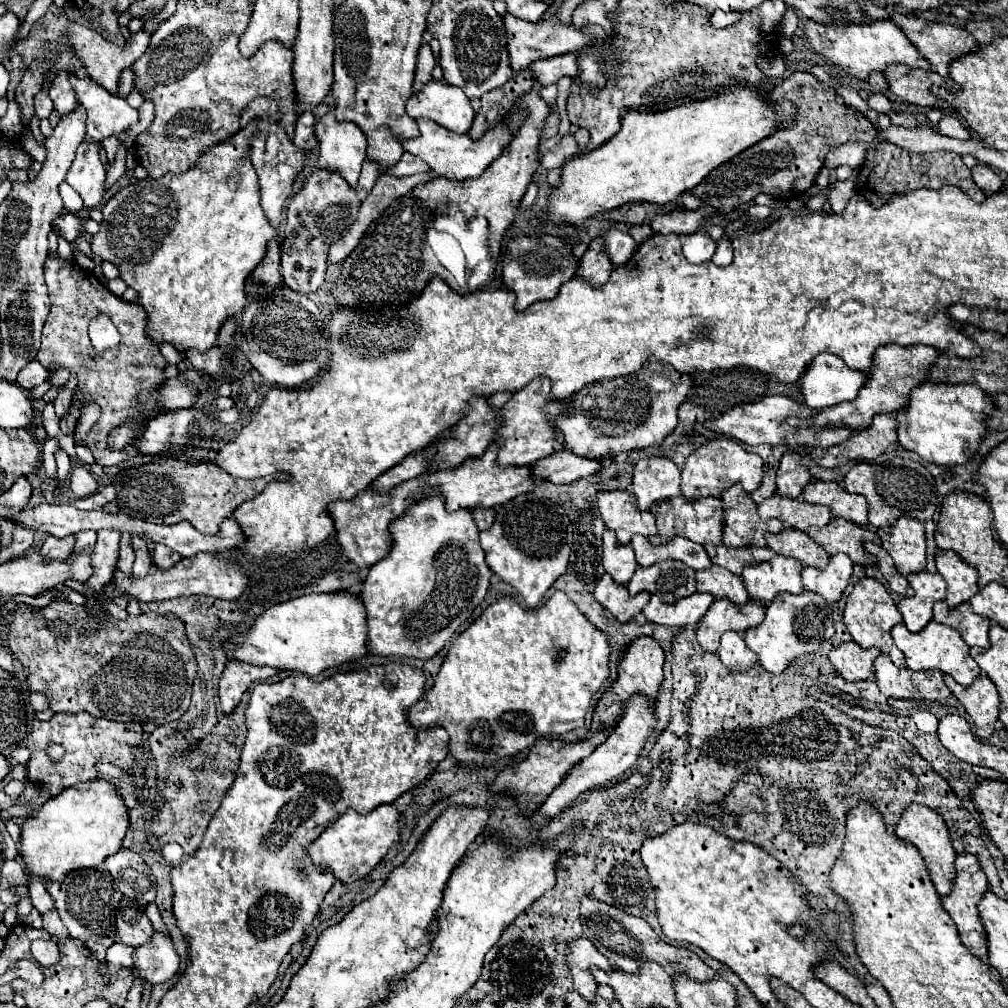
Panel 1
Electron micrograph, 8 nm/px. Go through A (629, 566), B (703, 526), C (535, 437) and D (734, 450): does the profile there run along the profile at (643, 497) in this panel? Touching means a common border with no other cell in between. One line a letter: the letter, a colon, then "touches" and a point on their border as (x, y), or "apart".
A: apart
B: touches (664, 499)
C: apart
D: touches (680, 482)

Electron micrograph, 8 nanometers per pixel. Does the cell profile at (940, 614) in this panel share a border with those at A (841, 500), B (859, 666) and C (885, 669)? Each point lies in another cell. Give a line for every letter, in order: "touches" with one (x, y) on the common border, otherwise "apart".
A: apart
B: apart
C: apart

